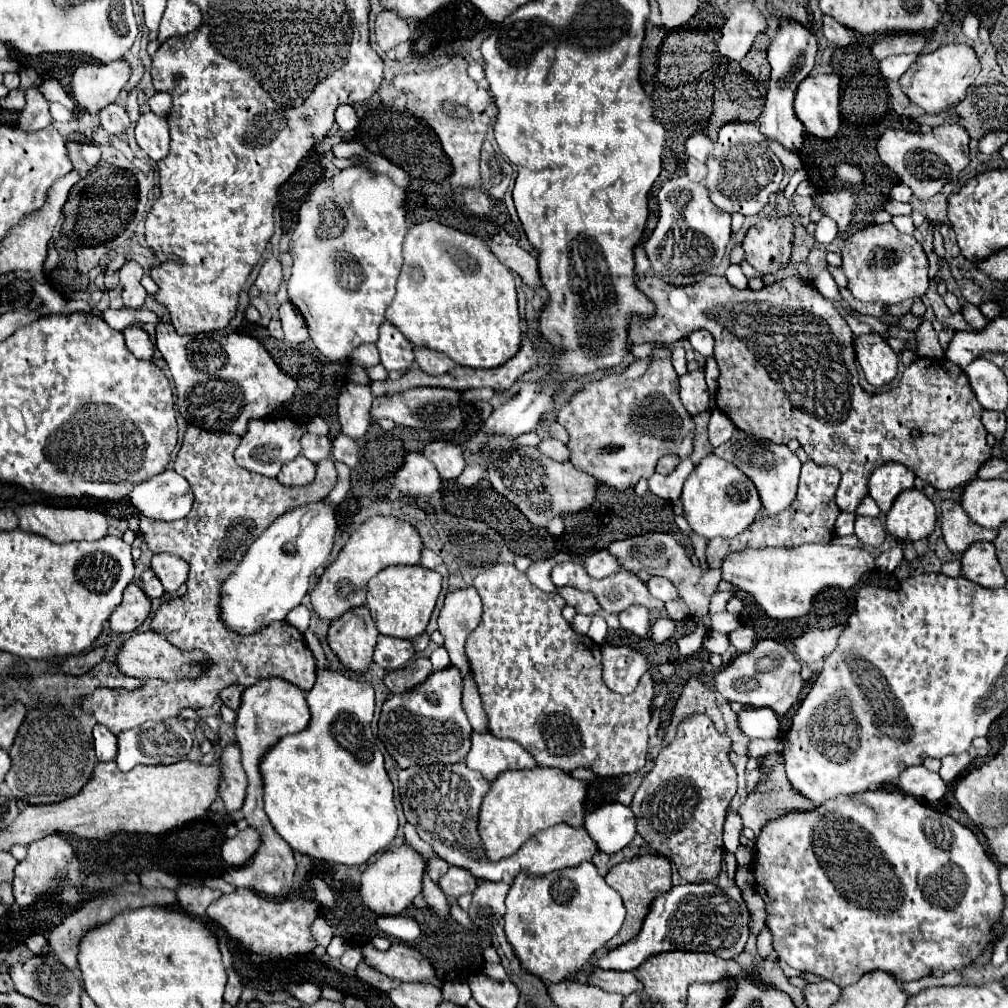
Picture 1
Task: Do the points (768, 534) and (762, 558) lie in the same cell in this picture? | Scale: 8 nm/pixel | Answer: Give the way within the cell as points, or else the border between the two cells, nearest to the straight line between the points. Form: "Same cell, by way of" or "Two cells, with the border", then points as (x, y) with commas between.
Two cells, with the border (721, 568), (722, 563), (730, 553), (744, 552), (746, 549), (796, 548), (805, 544), (826, 544), (831, 542)

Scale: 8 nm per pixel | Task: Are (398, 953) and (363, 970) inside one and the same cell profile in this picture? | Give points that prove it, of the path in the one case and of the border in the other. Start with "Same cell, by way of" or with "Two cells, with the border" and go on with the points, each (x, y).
Two cells, with the border (363, 960), (368, 967), (387, 975), (390, 979), (395, 980), (396, 983)

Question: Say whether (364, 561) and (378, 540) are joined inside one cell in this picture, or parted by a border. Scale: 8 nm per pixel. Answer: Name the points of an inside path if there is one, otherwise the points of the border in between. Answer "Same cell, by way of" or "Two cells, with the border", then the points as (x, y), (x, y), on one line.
Same cell, by way of (367, 549)

